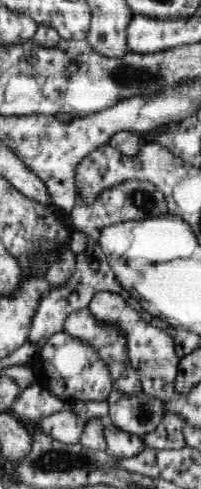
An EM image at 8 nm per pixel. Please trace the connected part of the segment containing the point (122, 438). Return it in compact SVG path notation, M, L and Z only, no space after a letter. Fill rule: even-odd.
M107 416L100 419L95 418L95 420L99 420L104 426L103 436L104 440L107 441L106 449L109 452L109 456L113 456L115 459L131 459L131 457L139 455L146 448L142 437L137 436L135 433L119 429L112 424Z

